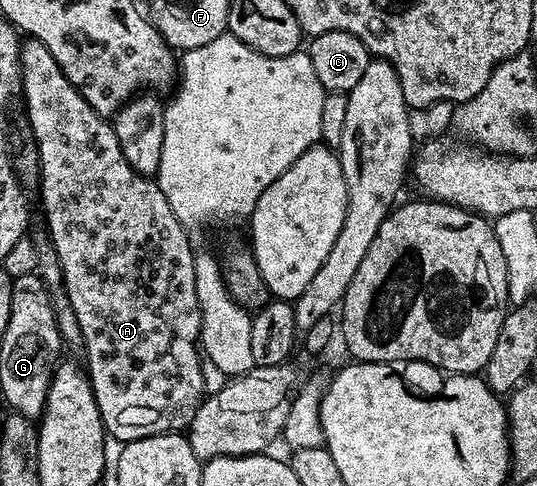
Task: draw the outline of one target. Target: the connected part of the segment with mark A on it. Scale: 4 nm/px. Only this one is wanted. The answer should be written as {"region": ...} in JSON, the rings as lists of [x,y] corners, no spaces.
{"region":[[[32,37],[21,43],[21,91],[25,95],[25,111],[29,114],[29,127],[33,130],[34,139],[32,142],[36,146],[37,160],[41,166],[39,188],[41,187],[41,203],[45,206],[45,219],[49,222],[49,239],[53,242],[50,243],[51,249],[57,254],[65,296],[69,299],[71,309],[75,309],[79,329],[83,333],[87,376],[89,384],[93,386],[95,401],[99,405],[106,432],[112,438],[114,435],[121,445],[152,435],[184,432],[191,425],[202,399],[206,396],[201,368],[203,355],[199,350],[201,314],[195,297],[195,247],[189,244],[190,232],[181,226],[171,205],[167,205],[167,197],[163,197],[163,189],[159,189],[156,178],[141,175],[131,169],[131,165],[127,165],[127,157],[123,157],[123,149],[119,149],[119,137],[115,137],[110,120],[95,113],[95,109],[87,105],[87,101],[63,73],[63,69],[59,69],[59,61],[51,57],[51,49],[47,49],[47,45]]]}

